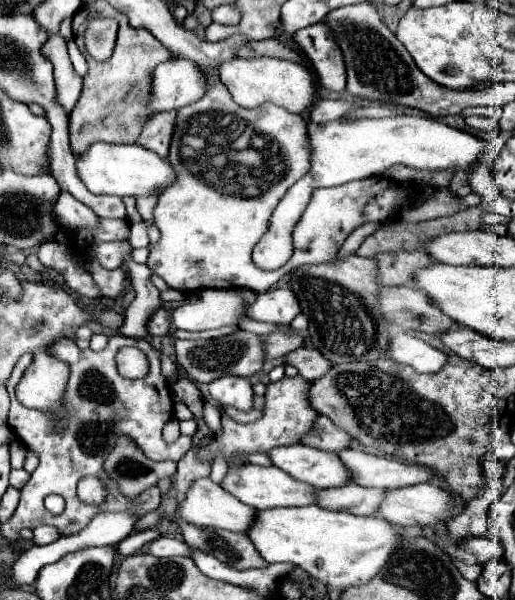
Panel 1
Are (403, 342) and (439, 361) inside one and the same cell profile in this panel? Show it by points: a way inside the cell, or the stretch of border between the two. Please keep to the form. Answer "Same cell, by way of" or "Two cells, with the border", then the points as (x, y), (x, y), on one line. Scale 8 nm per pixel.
Same cell, by way of (421, 349)

